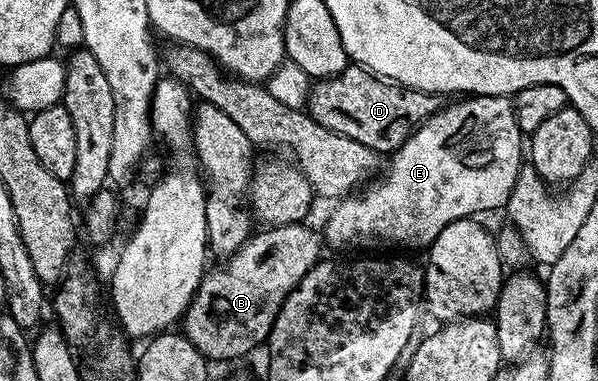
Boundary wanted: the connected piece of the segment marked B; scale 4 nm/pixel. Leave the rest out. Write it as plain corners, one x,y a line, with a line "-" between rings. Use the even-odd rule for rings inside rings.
300,223
262,228
262,233
254,232
232,257
218,264
221,265
218,269
210,268
202,277
197,294
185,312
183,333
210,362
233,361
236,357
245,357
256,345
264,346
268,342
275,315
279,315
279,307
283,307
287,295
301,282
303,275
307,275
307,271
311,271
313,265
322,260
322,234
307,226

